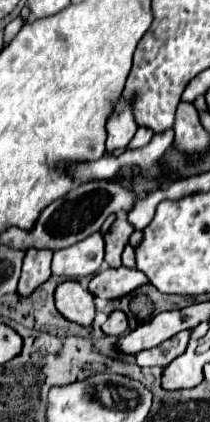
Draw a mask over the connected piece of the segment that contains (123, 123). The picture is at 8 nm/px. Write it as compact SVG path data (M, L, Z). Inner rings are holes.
M121 94L121 100L117 100L117 108L109 114L109 120L105 124L107 130L107 150L115 148L127 148L131 138L137 132L137 122L133 120L133 100L125 100Z

